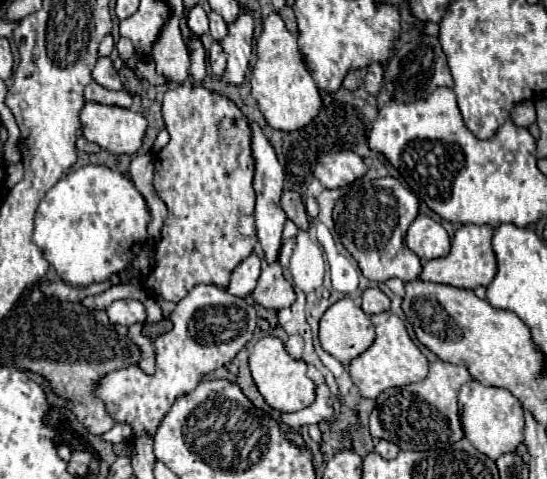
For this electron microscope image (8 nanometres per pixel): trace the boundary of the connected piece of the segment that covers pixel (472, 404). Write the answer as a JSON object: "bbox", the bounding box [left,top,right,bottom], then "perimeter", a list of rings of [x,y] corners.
{"bbox":[459,380,525,460],"perimeter":[[[477,380],[467,382],[459,392],[459,414],[465,438],[491,460],[515,452],[515,448],[523,442],[523,430],[525,430],[523,408],[519,400],[513,398],[513,394],[507,392],[505,388],[483,386]]]}

